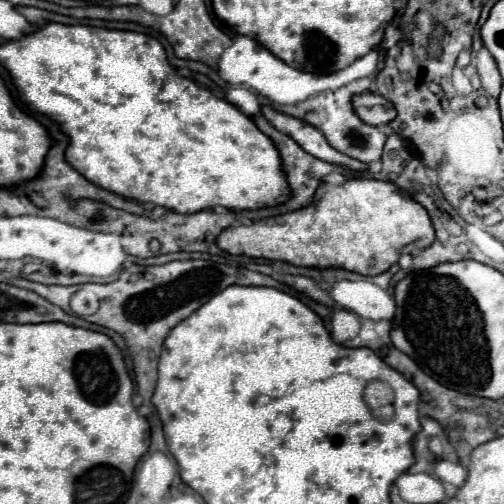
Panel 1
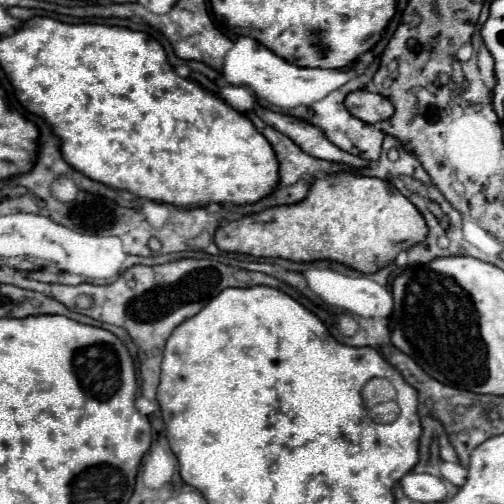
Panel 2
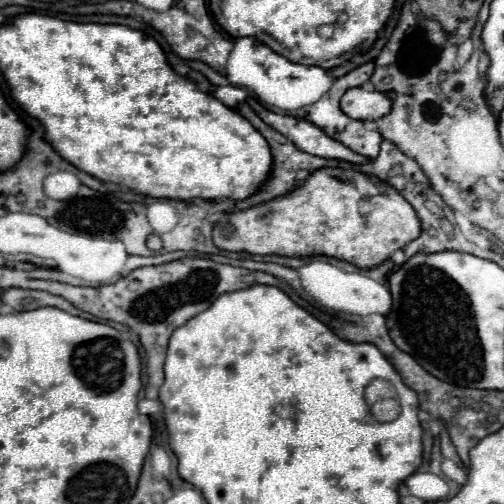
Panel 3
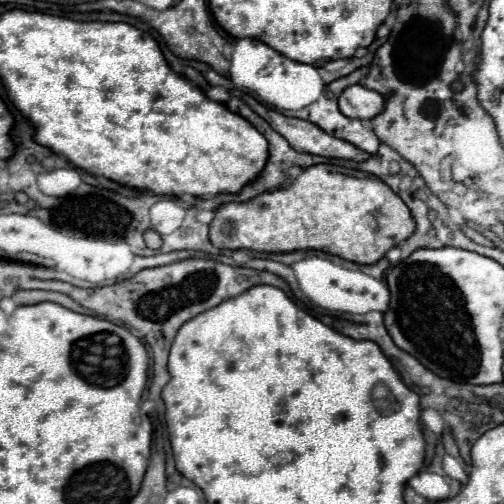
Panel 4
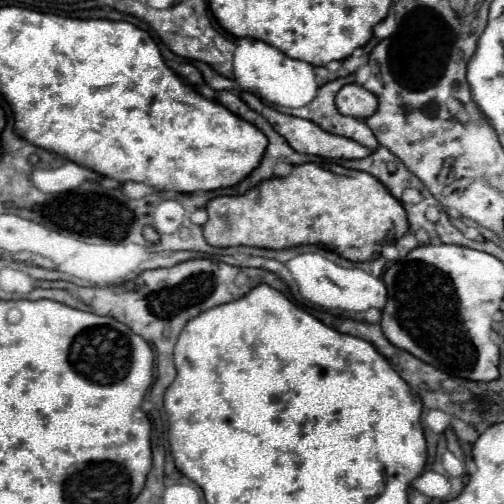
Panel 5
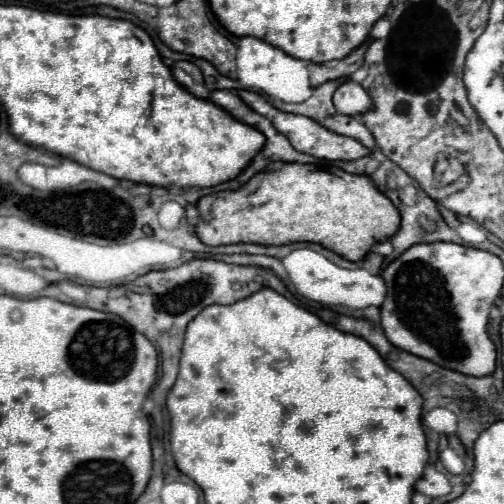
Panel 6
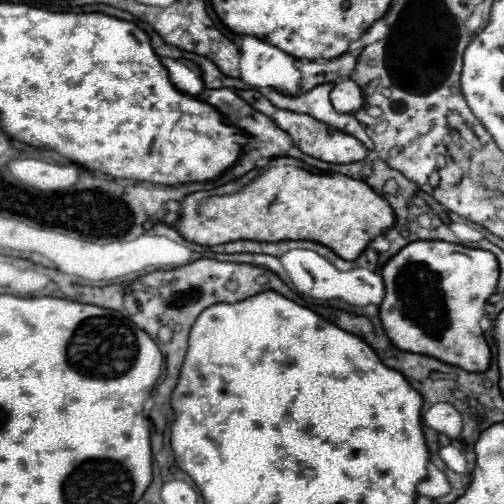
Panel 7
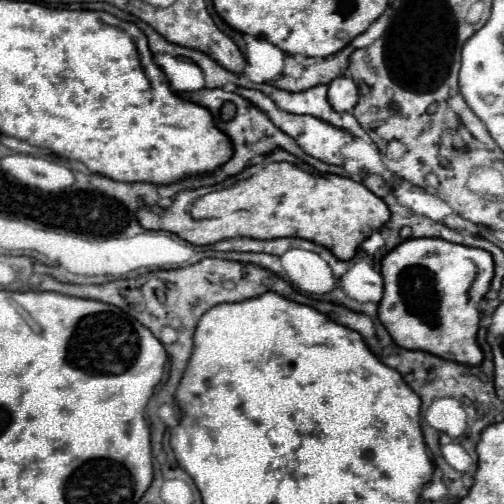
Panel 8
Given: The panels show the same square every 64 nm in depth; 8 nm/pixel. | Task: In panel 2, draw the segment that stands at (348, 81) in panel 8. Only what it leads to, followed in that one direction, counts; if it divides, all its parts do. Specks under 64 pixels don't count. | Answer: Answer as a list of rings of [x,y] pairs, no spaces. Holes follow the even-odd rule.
[[[368,90],[350,92],[344,100],[344,106],[352,116],[356,116],[368,124],[382,122],[394,114],[394,106],[386,96],[374,94]]]

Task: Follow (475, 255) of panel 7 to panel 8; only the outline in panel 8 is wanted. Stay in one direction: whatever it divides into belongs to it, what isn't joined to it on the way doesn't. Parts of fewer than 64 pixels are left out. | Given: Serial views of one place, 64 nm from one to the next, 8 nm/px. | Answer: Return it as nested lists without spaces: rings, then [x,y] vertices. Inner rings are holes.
[[[408,238],[382,258],[384,296],[378,304],[378,318],[394,338],[394,342],[406,350],[424,350],[446,360],[462,364],[480,364],[482,350],[476,342],[480,326],[478,302],[488,292],[494,276],[494,262],[486,250],[452,244],[440,238]]]

